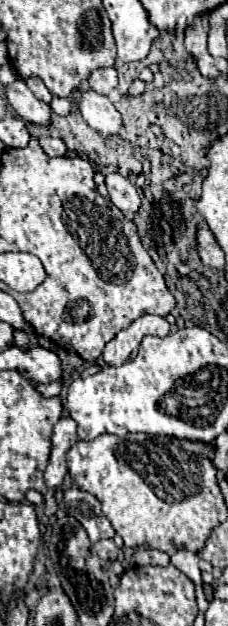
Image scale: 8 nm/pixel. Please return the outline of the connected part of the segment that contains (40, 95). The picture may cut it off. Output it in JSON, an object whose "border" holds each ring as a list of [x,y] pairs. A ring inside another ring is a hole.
{"border":[[[24,78],[24,82],[26,82],[26,86],[32,90],[32,94],[34,94],[38,100],[42,100],[42,102],[46,102],[46,104],[52,100],[52,94],[48,92],[48,88],[44,88],[42,80],[38,80],[38,78]]]}

